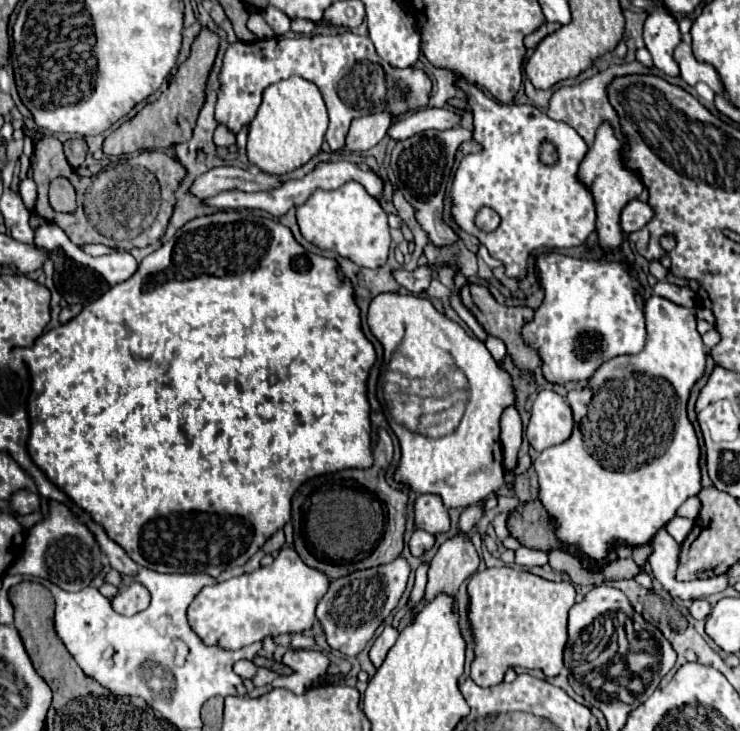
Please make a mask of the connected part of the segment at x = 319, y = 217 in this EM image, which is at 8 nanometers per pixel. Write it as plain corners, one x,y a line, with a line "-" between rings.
348,181
332,191
314,191
310,199
296,209
296,219
306,241
318,245
320,249
336,249
342,257
348,257
360,267
378,269
388,259
388,215
380,207
378,199
368,195
356,181

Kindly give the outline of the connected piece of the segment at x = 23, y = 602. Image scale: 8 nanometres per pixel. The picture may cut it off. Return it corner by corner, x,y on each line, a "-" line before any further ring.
22,581
20,585
10,589
10,603
14,607
14,625
20,631
20,637
24,639
24,647
32,659
32,665
36,667
36,673
42,675
42,679
52,687
54,705
64,705
70,699
76,699
76,695
80,695
80,687
82,687
82,695
96,693
102,689
98,683
88,683
90,679
82,677
82,671
76,665
74,657
68,653
60,637
56,635
54,623
52,623
54,599
52,599
52,593
44,585

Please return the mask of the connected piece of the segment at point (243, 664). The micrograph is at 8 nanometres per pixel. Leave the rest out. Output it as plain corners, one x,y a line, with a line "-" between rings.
240,661
236,663
234,671
242,677
242,679
254,679
256,677
256,665
252,661

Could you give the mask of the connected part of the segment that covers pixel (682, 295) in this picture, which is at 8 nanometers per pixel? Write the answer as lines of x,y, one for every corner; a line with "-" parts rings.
658,281
654,285
654,295
664,297
682,307
694,307
694,291
690,287
678,287
668,281

